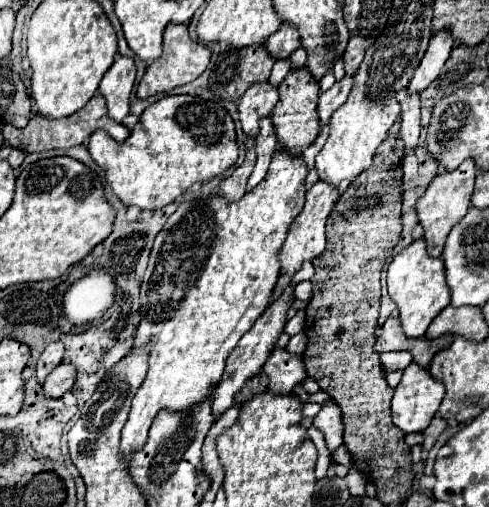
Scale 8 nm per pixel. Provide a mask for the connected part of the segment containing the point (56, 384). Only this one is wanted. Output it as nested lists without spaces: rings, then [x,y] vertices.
[[[61,363],[57,369],[53,369],[45,383],[43,383],[43,391],[47,397],[63,397],[75,383],[75,377],[77,377],[77,371],[71,363]]]

